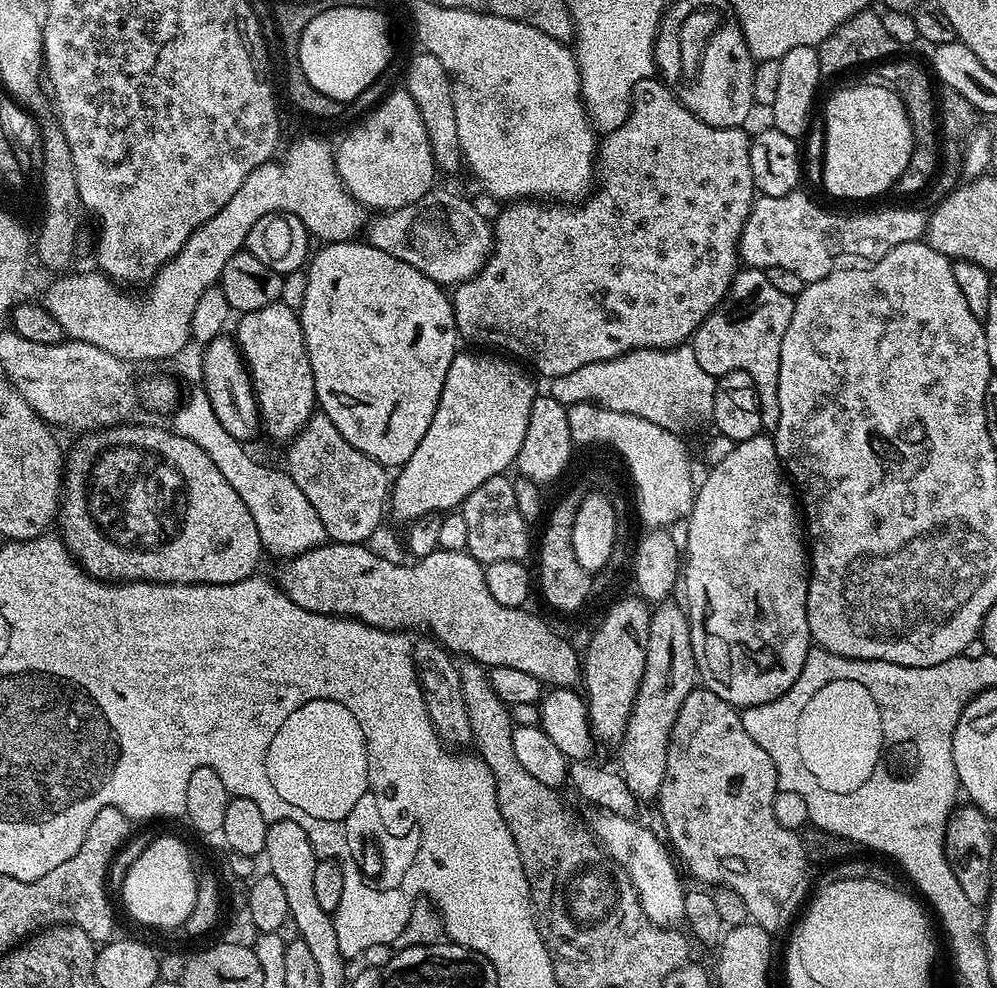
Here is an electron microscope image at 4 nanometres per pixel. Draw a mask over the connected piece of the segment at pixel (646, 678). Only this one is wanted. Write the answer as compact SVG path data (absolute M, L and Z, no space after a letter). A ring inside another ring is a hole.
M669 598L651 609L650 638L646 638L646 670L642 670L640 689L634 698L624 739L618 745L618 772L630 788L630 793L639 802L659 801L662 782L666 778L670 734L674 730L678 710L698 686L688 613L674 601L675 599Z

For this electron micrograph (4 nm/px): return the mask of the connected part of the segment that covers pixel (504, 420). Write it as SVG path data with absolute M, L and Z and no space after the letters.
M468 350L458 352L450 364L443 383L439 406L431 419L426 435L418 449L397 473L390 490L390 512L403 522L417 520L432 512L448 512L463 505L464 500L486 479L503 475L516 461L518 450L526 436L530 418L530 407L538 395L531 378L524 372L525 367L511 357Z

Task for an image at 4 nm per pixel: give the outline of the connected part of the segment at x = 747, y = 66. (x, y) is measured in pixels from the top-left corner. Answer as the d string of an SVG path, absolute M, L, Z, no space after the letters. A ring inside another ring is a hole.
M728 18L728 21L713 34L708 40L708 45L704 48L704 57L700 60L700 73L696 76L696 81L692 85L684 85L679 91L680 101L683 102L692 113L702 122L706 122L715 128L738 128L745 122L744 119L751 114L754 109L754 70L756 64L752 59L750 50L746 44L746 38L740 24L735 18Z

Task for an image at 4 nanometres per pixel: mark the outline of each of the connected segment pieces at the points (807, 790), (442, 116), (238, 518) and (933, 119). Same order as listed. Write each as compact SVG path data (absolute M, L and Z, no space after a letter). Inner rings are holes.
M813 647L802 666L802 674L798 674L794 686L790 686L790 690L786 690L786 694L782 694L770 702L762 702L758 706L743 709L740 712L740 717L746 734L750 734L750 738L754 738L754 742L758 742L758 746L762 746L762 750L766 750L766 754L770 754L770 762L774 762L777 785L783 791L802 794L802 798L806 802L808 819L815 827L851 840L853 845L860 847L861 844L864 848L873 848L874 851L881 852L881 854L876 853L881 857L889 856L889 858L884 857L889 861L896 860L895 867L901 873L904 871L916 883L917 890L921 892L919 895L925 901L928 899L932 900L931 902L947 902L946 900L963 902L966 893L962 891L962 886L958 886L958 882L954 878L954 870L944 853L944 835L948 825L948 816L958 804L958 800L956 800L958 785L952 747L954 746L956 723L962 710L968 705L964 700L968 694L968 684L964 684L964 678L976 676L976 674L980 674L980 658L971 659L963 655L955 656L934 666L911 668L881 660L855 660L828 652L824 648Z
M423 50L408 64L404 72L403 91L414 98L418 105L418 114L422 114L422 124L426 126L426 134L430 138L430 150L441 173L456 172L464 164L464 155L460 149L458 138L458 118L454 118L454 98L452 97L452 80L448 76L446 66L434 58L434 54Z
M125 422L112 428L98 428L94 432L85 432L67 453L62 477L62 499L58 513L58 535L68 547L68 555L96 580L105 582L131 582L133 580L149 580L152 584L182 584L185 586L207 586L210 584L237 584L247 576L257 575L260 559L265 559L266 553L258 526L254 526L254 517L246 510L246 502L238 498L238 490L222 478L222 470L210 462L210 454L202 450L188 438L182 438L171 427L151 428L148 424Z
M889 58L879 65L879 79L893 92L897 92L900 101L908 110L908 117L912 123L912 153L910 162L906 162L906 170L902 170L898 181L906 195L912 196L920 192L936 176L936 167L942 160L942 140L938 135L938 92L934 85L934 76L927 67L924 68L916 60L896 60Z

